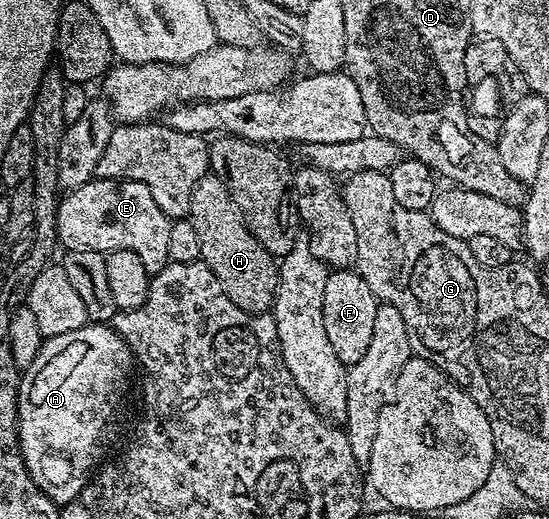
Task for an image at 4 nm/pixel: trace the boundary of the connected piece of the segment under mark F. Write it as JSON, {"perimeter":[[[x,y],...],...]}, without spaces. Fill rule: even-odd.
{"perimeter":[[[342,268],[329,271],[324,291],[322,322],[326,326],[326,338],[330,338],[330,347],[334,354],[346,366],[351,366],[366,354],[370,338],[374,334],[374,314],[378,301],[370,286],[360,277],[359,271]]]}

